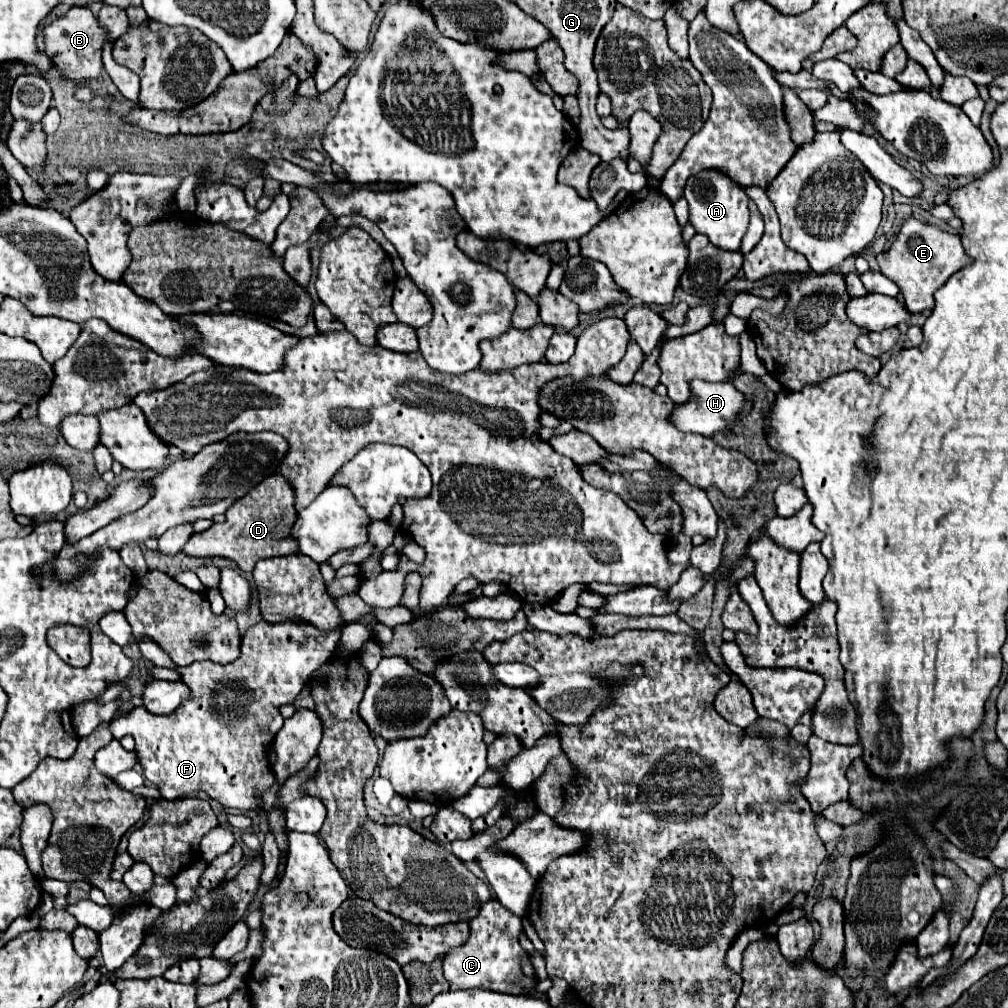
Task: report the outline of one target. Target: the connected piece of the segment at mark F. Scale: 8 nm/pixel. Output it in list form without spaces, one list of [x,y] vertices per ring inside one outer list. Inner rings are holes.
[[[260,621],[252,625],[242,637],[242,655],[234,663],[218,665],[212,661],[197,661],[188,667],[178,667],[182,683],[190,687],[190,697],[174,713],[154,717],[145,707],[135,707],[126,715],[110,721],[112,735],[132,735],[136,739],[136,755],[144,769],[144,775],[152,785],[158,787],[162,799],[177,799],[194,791],[204,791],[210,799],[218,801],[224,807],[256,811],[260,815],[264,811],[262,795],[274,783],[268,753],[278,729],[284,723],[280,707],[294,703],[298,693],[304,689],[310,673],[332,657],[338,639],[340,631],[328,631],[328,635],[320,635],[320,631],[316,631],[316,627],[308,627],[308,623],[270,625],[266,621]],[[250,669],[256,671],[256,677],[250,677],[246,673]]]

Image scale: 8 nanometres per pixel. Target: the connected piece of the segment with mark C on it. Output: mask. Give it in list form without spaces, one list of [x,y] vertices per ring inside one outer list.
[[[498,899],[486,901],[478,915],[470,921],[470,937],[464,945],[444,955],[444,977],[450,989],[488,989],[510,995],[536,995],[532,993],[538,977],[530,963],[530,955],[520,947],[518,935],[522,933],[522,919],[510,913]]]

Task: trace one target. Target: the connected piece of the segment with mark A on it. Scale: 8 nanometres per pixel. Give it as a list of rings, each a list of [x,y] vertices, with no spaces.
[[[702,171],[696,177],[688,179],[684,197],[688,201],[690,221],[696,227],[696,233],[706,235],[714,247],[720,247],[724,251],[740,249],[740,241],[748,227],[748,201],[750,201],[740,185],[732,183],[732,179],[720,175],[718,171]]]

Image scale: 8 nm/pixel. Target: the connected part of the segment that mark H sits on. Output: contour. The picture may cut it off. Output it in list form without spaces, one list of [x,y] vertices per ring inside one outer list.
[[[692,379],[690,391],[692,391],[692,399],[682,405],[676,405],[668,417],[680,431],[712,437],[716,431],[720,431],[720,427],[728,427],[728,423],[736,423],[736,415],[744,405],[744,397],[736,391],[732,383],[708,383],[708,381]]]

